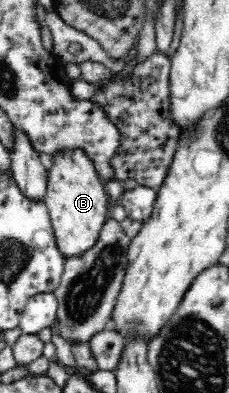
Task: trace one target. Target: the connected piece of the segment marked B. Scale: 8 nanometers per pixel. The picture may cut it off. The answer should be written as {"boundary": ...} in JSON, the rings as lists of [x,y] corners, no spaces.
{"boundary":[[[82,150],[64,151],[52,158],[52,167],[48,171],[48,189],[46,199],[53,235],[60,253],[65,259],[82,257],[100,240],[100,231],[108,219],[108,207],[111,200],[104,187],[104,181],[98,177],[91,159]]]}

